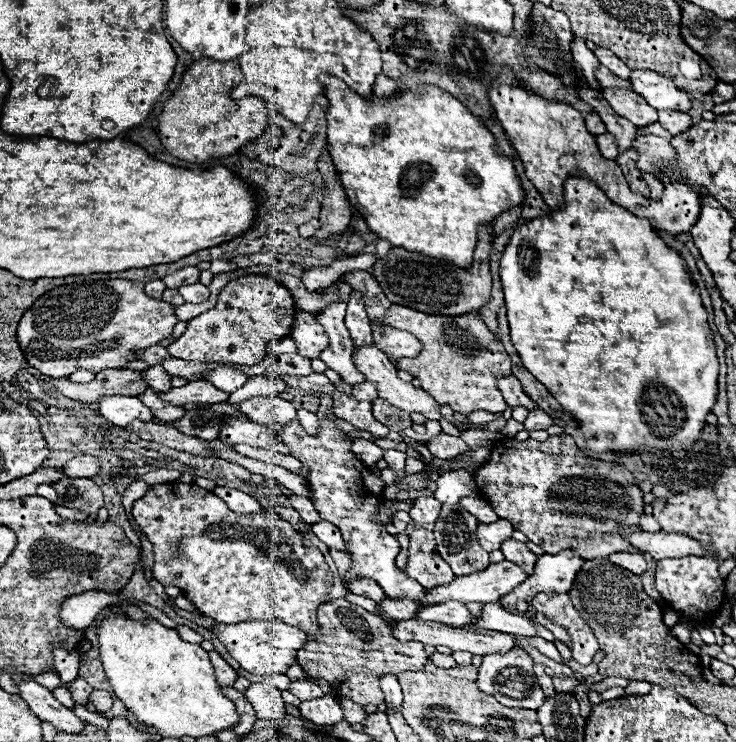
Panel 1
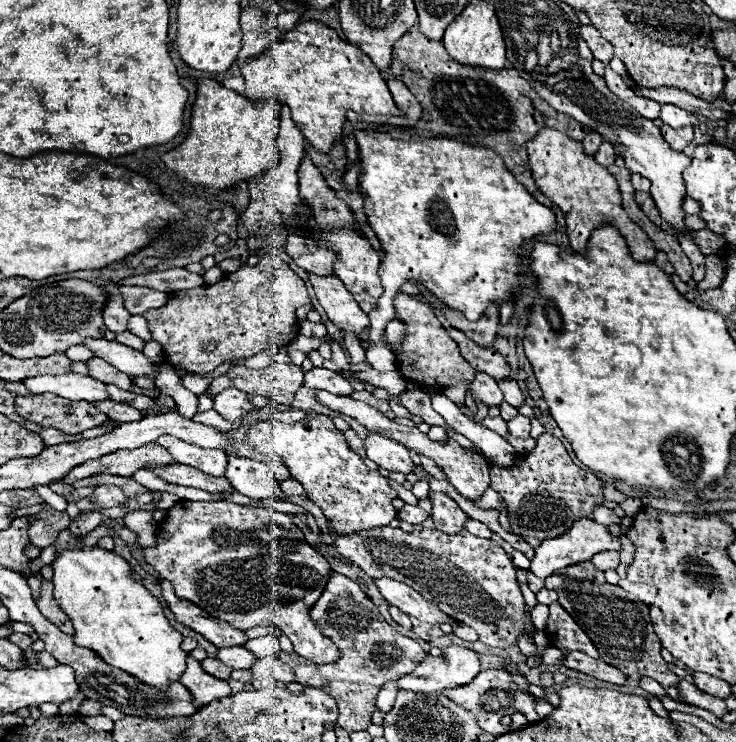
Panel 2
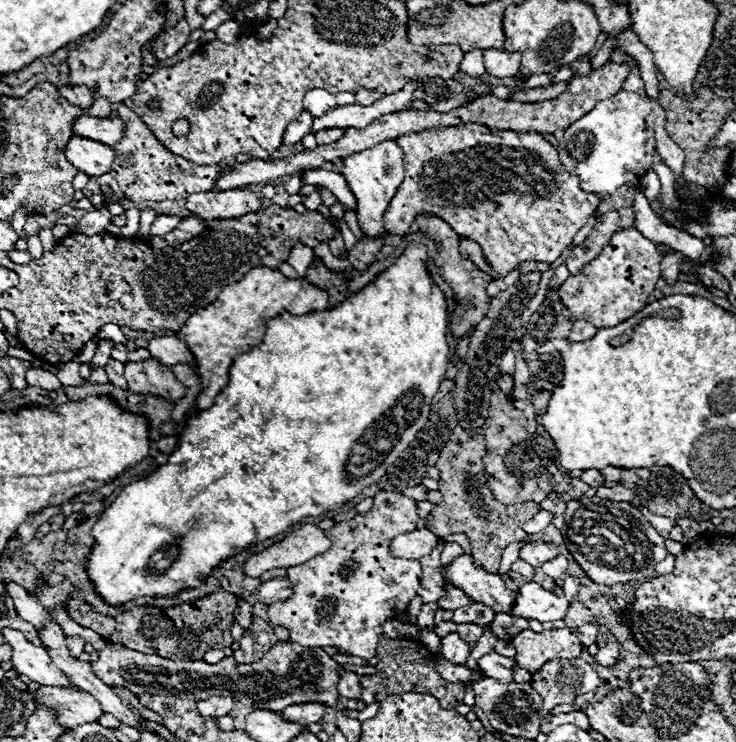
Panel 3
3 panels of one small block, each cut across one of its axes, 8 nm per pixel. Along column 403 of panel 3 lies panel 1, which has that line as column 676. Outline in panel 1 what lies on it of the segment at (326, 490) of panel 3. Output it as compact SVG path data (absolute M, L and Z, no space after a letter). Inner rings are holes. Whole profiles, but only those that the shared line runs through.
M578 174L568 178L568 182L564 184L564 200L566 206L554 210L550 216L534 218L528 224L518 226L500 260L500 278L506 298L510 338L522 358L522 364L528 368L528 372L532 372L538 382L548 388L548 392L558 400L558 404L578 420L578 428L586 438L586 448L590 452L674 452L696 444L702 436L702 430L708 426L706 416L716 404L720 366L714 334L708 326L708 312L702 306L698 286L686 270L686 262L652 230L648 220L636 218L626 208L614 204L600 188L596 188L596 184L590 184L586 176Z

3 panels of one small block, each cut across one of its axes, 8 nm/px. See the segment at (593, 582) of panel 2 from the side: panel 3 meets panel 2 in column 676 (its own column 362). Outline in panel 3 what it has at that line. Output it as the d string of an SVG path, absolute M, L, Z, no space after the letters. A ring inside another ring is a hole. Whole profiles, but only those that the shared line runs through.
M386 636L380 638L380 664L376 666L378 672L374 676L360 676L362 678L362 700L366 704L382 702L390 694L404 694L404 692L424 692L436 696L442 708L456 708L462 704L464 698L464 684L446 682L434 668L434 656L422 642L414 640L388 640Z

